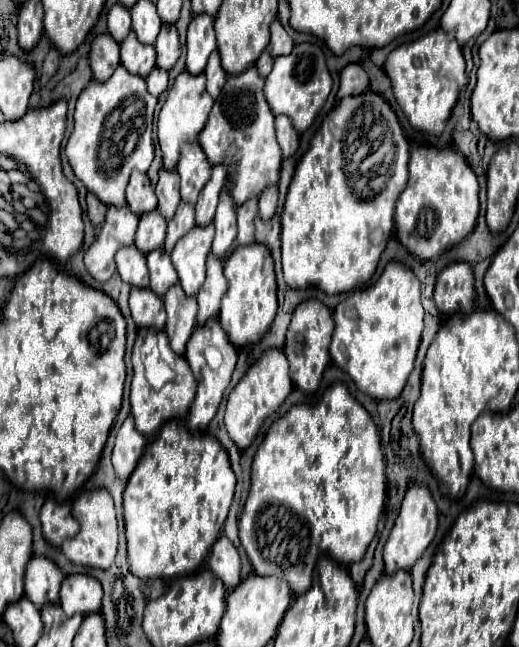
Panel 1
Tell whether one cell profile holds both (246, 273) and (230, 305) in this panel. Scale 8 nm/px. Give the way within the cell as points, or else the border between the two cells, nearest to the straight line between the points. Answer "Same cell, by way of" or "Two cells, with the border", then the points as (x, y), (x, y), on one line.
Same cell, by way of (240, 287)

